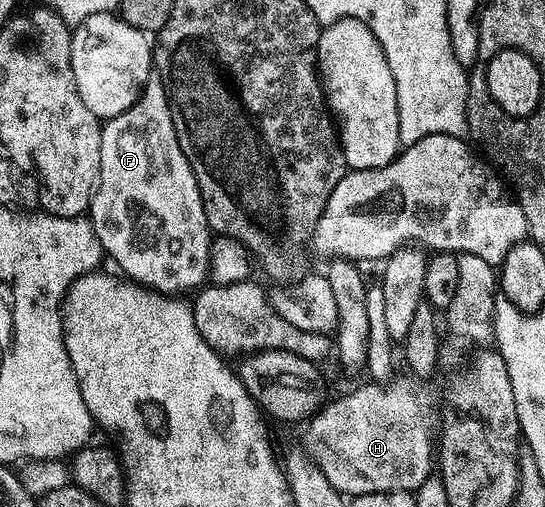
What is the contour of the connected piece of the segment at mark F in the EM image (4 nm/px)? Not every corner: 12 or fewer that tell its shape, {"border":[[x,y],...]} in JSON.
{"border":[[155,72],[103,123],[87,217],[125,279],[209,281],[214,235]]}

